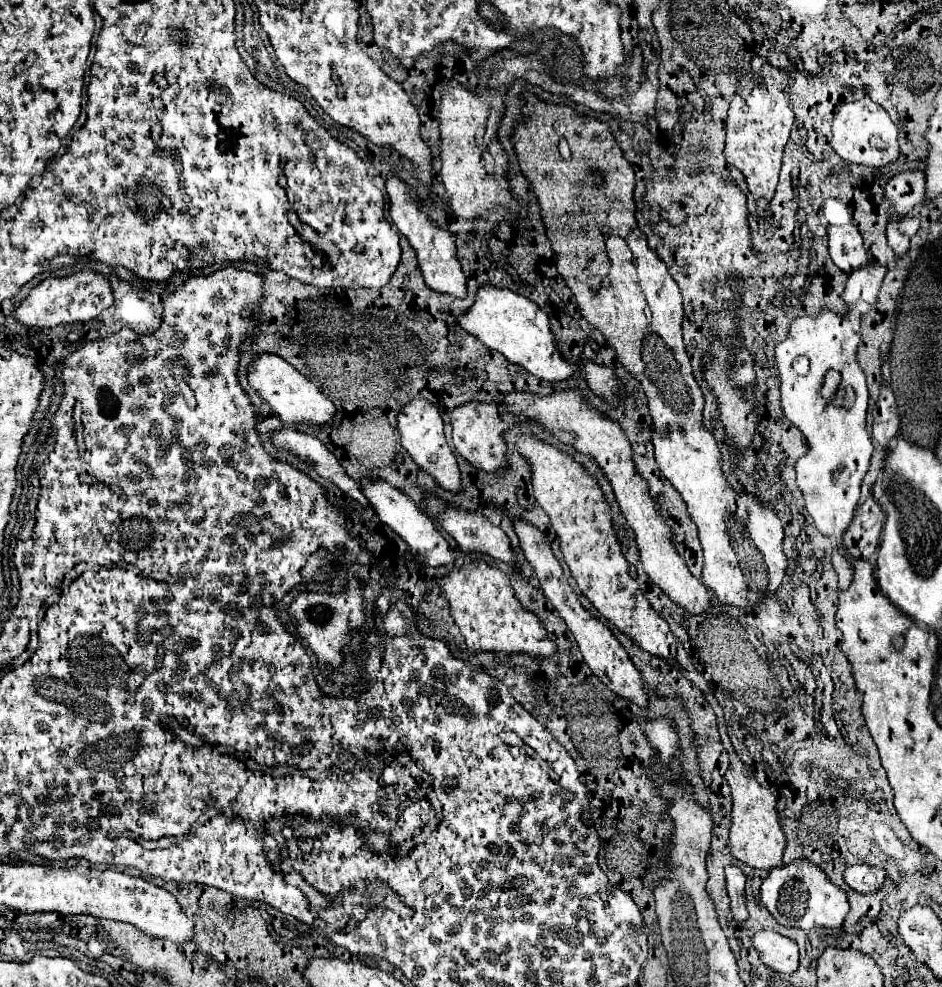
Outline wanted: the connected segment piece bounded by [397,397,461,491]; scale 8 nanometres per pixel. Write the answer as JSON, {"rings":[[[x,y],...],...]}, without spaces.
{"rings":[[[423,397],[413,399],[411,403],[407,403],[405,407],[399,409],[397,413],[397,429],[401,435],[401,445],[409,451],[409,455],[413,457],[413,461],[425,469],[429,475],[435,477],[435,481],[449,491],[459,491],[461,485],[461,477],[459,477],[459,467],[455,461],[453,451],[449,449],[447,441],[445,441],[445,433],[443,433],[443,419],[439,415],[437,405],[429,403]]]}

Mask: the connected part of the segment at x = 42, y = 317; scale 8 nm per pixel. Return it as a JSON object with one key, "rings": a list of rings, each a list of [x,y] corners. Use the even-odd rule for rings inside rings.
{"rings":[[[83,271],[63,279],[49,277],[43,283],[39,283],[21,303],[21,307],[15,309],[15,319],[26,327],[53,328],[61,323],[71,323],[71,321],[83,323],[95,319],[103,309],[111,305],[113,305],[113,295],[109,281],[97,273]]]}

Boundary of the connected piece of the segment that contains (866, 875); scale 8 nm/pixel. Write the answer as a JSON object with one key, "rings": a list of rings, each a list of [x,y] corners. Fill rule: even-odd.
{"rings":[[[851,865],[845,869],[843,877],[851,889],[859,893],[873,893],[883,885],[885,871],[879,867],[869,867],[869,865]]]}

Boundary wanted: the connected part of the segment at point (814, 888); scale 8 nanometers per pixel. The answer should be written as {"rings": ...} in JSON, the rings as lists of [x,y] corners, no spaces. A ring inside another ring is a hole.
{"rings":[[[807,857],[771,869],[769,877],[761,885],[761,903],[781,925],[801,929],[839,927],[839,923],[843,923],[849,913],[847,893],[841,887],[833,885],[827,873]]]}

